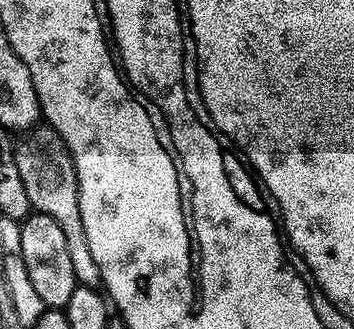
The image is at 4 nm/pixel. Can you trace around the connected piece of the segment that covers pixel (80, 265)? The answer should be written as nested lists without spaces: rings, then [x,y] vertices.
[[[54,165],[40,167],[42,173],[23,173],[22,187],[26,187],[26,199],[35,212],[50,215],[58,227],[62,227],[62,235],[66,235],[66,248],[70,251],[70,264],[74,267],[76,284],[88,289],[100,289],[102,282],[98,263],[94,263],[94,255],[90,255],[90,243],[86,243],[86,231],[82,227],[82,215],[78,207],[78,179],[76,173],[56,173]]]

